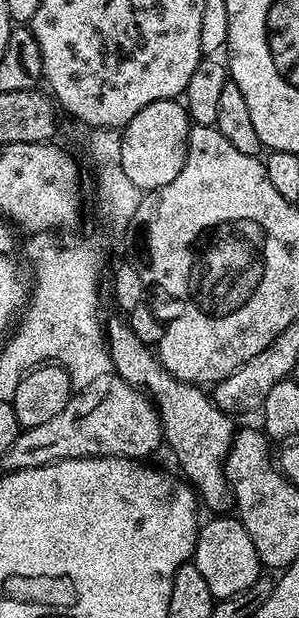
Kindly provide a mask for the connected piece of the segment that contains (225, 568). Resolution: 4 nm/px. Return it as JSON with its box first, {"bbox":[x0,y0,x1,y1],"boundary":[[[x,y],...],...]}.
{"bbox":[194,517,262,600],"boundary":[[[212,517],[205,527],[203,524],[199,528],[194,556],[198,573],[202,573],[213,600],[234,597],[234,593],[242,593],[242,589],[250,589],[254,581],[262,578],[258,549],[254,549],[254,541],[250,541],[250,533],[246,533],[246,525],[242,525],[236,517],[220,518],[224,517]]]}

